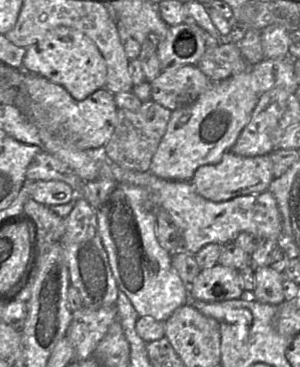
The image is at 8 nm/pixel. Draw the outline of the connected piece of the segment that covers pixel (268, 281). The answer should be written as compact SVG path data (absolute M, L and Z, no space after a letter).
M270 266L258 267L255 270L255 286L250 297L260 303L272 305L281 304L284 301L281 272Z

